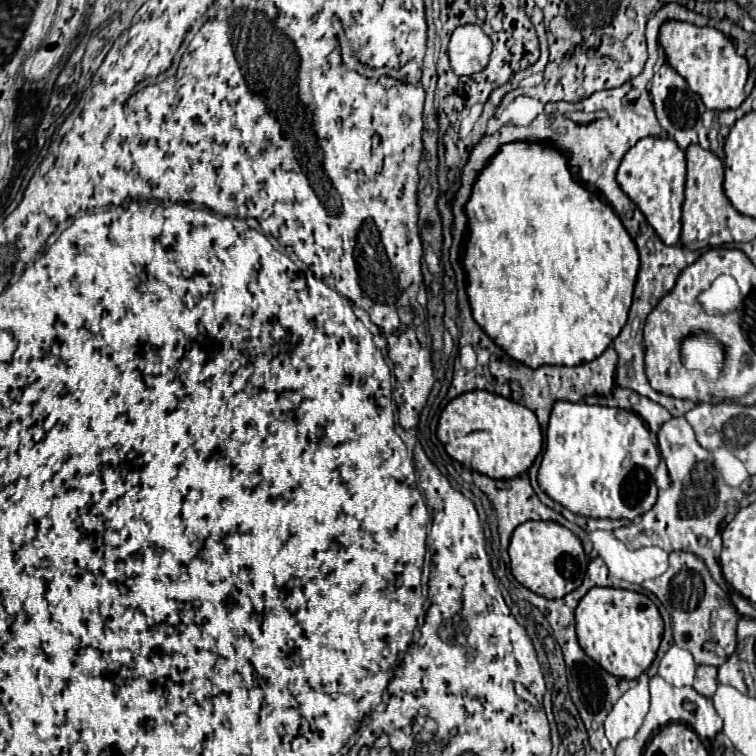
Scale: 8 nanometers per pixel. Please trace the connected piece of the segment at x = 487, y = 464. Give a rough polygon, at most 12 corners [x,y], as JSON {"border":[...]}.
{"border":[[487,390],[453,398],[437,436],[489,478],[525,474],[535,414]]}

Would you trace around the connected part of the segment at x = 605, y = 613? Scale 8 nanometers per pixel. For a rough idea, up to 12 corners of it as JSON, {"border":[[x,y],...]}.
{"border":[[591,588],[579,644],[611,676],[655,660],[663,618],[643,594]]}

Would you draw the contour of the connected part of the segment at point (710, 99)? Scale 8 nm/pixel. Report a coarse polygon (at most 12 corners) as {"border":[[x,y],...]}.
{"border":[[669,20],[667,64],[709,110],[743,104],[747,60],[715,28]]}

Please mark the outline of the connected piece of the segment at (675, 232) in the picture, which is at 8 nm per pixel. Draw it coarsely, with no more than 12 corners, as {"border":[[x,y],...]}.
{"border":[[643,138],[617,182],[657,236],[681,234],[685,154]]}

